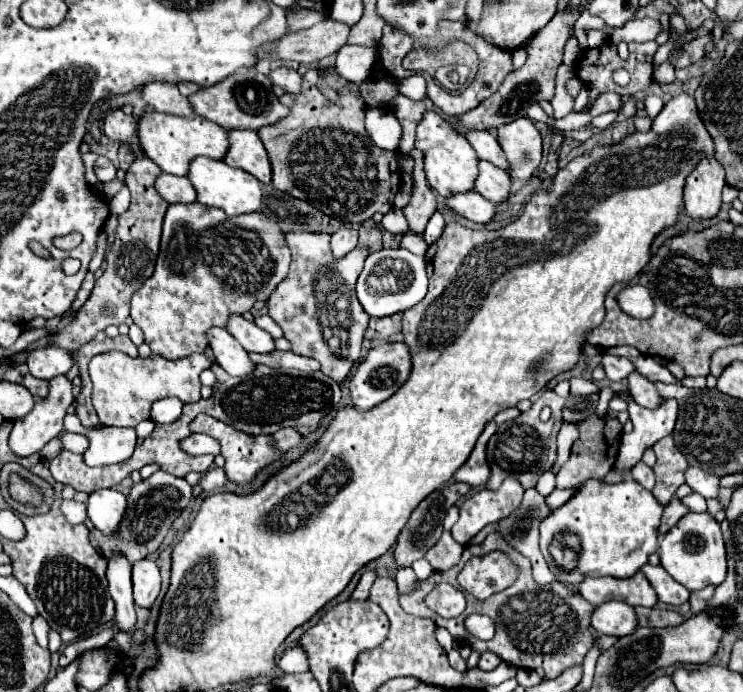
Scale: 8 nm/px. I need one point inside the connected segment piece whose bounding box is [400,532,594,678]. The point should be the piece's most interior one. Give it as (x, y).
(547, 626)

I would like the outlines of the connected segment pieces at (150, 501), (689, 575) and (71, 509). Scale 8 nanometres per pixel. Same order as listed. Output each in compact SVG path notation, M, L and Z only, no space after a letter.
M158 470L154 472L152 478L132 486L128 494L128 510L118 534L114 538L106 538L102 532L94 528L90 530L90 542L106 558L112 556L112 552L122 552L134 564L136 560L142 560L160 548L170 530L170 524L180 516L180 512L190 504L190 500L192 500L192 486L184 478L176 478L168 472Z
M688 512L684 520L670 528L660 542L660 564L688 590L702 590L708 584L722 584L726 578L726 550L720 524L708 512Z
M64 500L62 502L62 514L66 516L66 520L70 524L82 524L86 520L84 504L82 502L76 502L76 500Z

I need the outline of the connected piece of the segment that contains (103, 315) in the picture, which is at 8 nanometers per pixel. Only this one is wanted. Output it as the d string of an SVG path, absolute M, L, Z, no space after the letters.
M140 156L132 162L132 166L128 168L126 180L124 180L124 184L128 186L132 194L132 202L130 202L130 208L118 218L118 232L116 232L112 250L108 252L108 260L106 260L108 266L104 274L96 280L96 286L90 298L86 300L84 308L80 308L78 316L70 324L66 324L62 330L54 332L50 338L36 342L36 346L56 344L64 350L74 350L90 342L96 336L96 332L102 332L106 326L110 324L120 326L128 318L132 292L136 292L136 288L140 288L140 284L144 284L148 276L152 276L152 268L156 264L156 256L160 250L162 220L168 208L168 202L162 200L160 194L154 190L154 180L160 172L162 170L146 156Z

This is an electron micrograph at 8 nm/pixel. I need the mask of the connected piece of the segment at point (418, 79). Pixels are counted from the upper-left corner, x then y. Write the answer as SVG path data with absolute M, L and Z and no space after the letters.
M420 74L398 80L398 88L400 88L400 94L408 96L414 102L422 102L426 98L426 84L424 84L424 78Z

